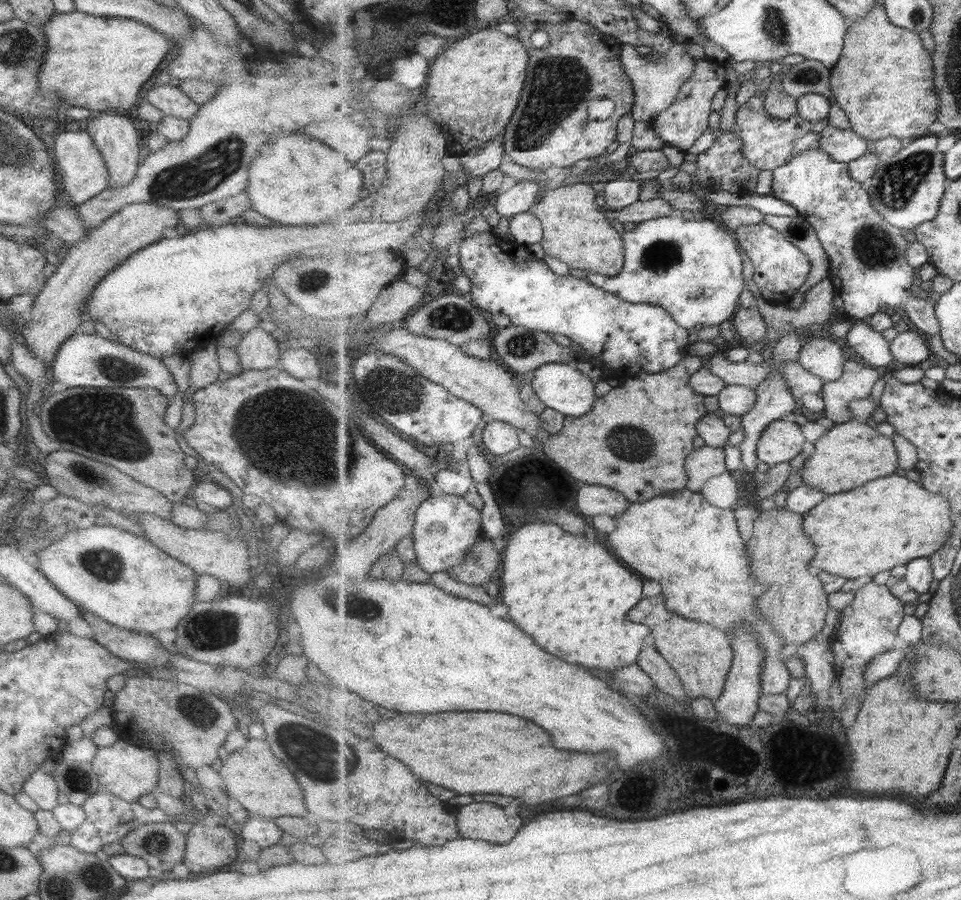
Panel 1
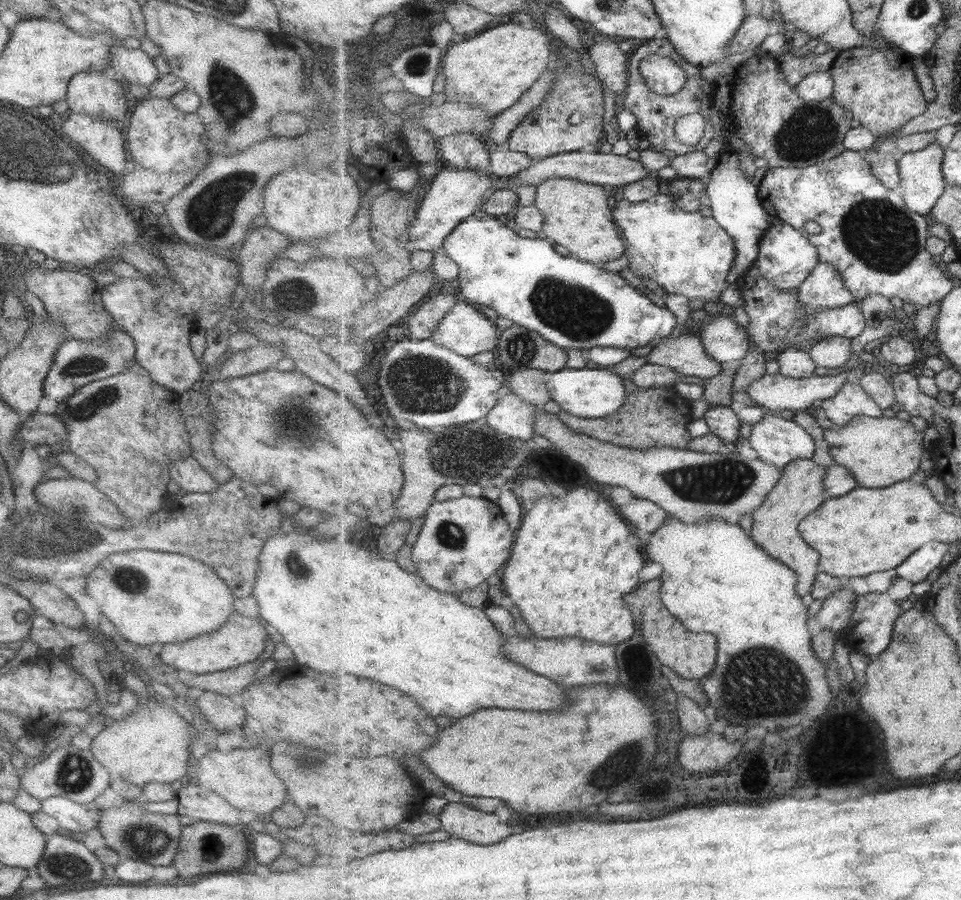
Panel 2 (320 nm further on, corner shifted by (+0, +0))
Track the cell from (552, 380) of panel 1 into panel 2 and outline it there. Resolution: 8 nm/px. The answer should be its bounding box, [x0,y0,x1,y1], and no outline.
[547,368,628,419]

